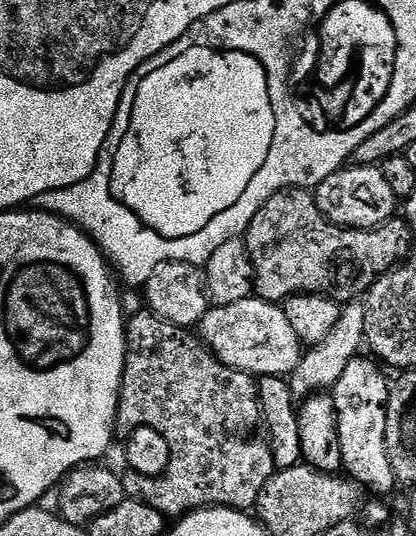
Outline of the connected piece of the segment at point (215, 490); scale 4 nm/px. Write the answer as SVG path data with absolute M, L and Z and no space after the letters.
M143 310L140 314L129 317L126 322L126 365L122 375L122 389L118 395L116 428L121 435L123 432L123 437L126 438L129 438L133 432L141 428L151 428L156 430L156 434L164 434L164 442L168 442L168 450L170 451L168 470L163 476L143 479L139 488L132 489L131 487L129 489L128 496L129 499L139 500L156 510L160 510L160 514L167 518L181 518L200 508L253 509L260 498L260 490L264 490L264 482L268 482L268 478L272 478L276 471L272 458L270 433L266 430L266 420L262 416L262 407L258 397L258 380L249 376L247 372L241 372L235 368L226 368L214 357L213 352L204 343L201 335L195 334L191 329L176 326L149 310Z

